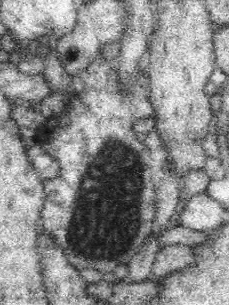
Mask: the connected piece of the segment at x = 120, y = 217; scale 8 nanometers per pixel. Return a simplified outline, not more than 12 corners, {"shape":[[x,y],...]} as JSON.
{"shape":[[148,75],[73,77],[40,233],[112,273],[153,232]]}

